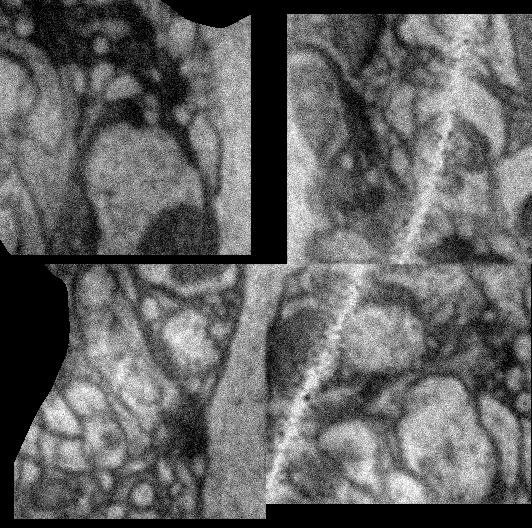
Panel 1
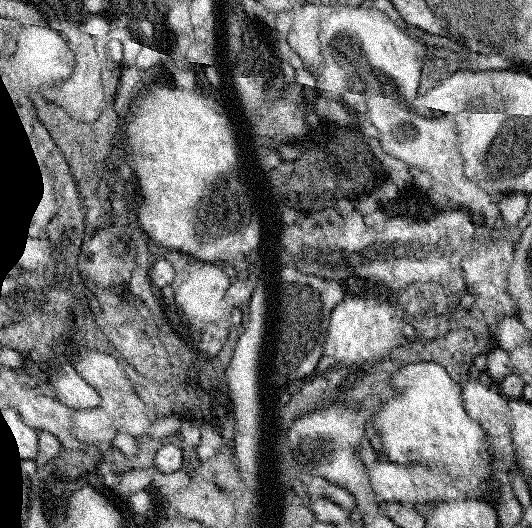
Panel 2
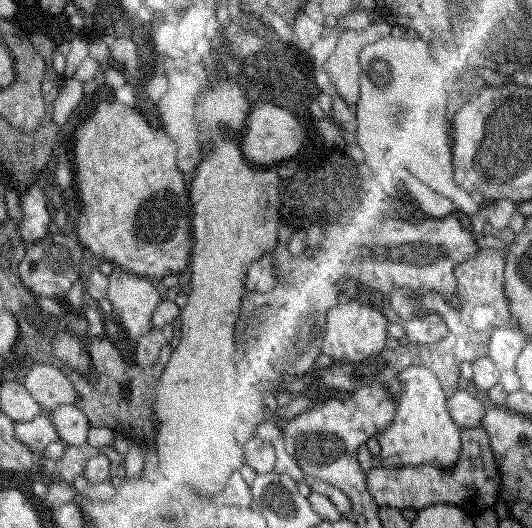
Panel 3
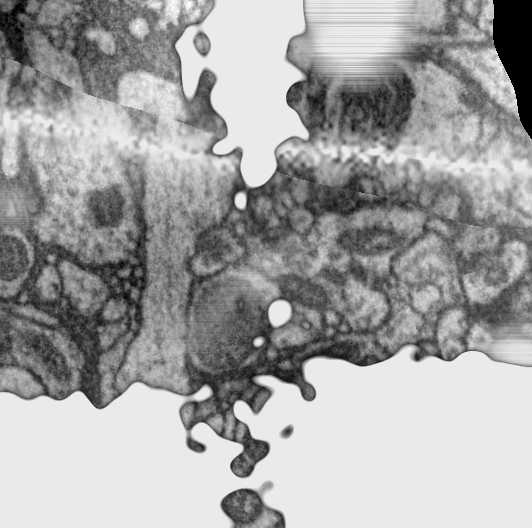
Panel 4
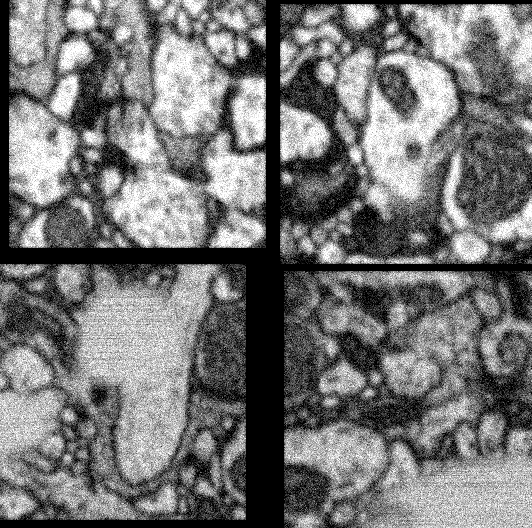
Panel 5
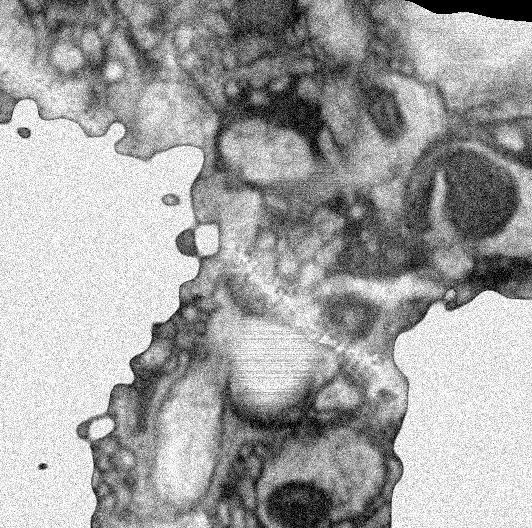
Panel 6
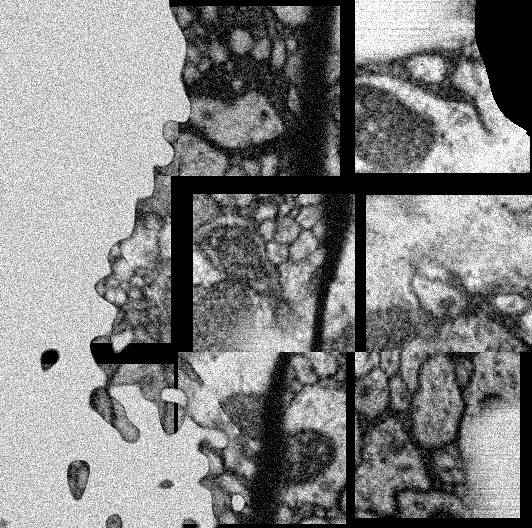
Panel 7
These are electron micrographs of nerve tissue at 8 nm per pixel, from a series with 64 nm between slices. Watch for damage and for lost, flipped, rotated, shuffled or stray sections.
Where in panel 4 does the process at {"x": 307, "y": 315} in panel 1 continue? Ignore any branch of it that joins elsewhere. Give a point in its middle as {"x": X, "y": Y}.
{"x": 228, "y": 323}

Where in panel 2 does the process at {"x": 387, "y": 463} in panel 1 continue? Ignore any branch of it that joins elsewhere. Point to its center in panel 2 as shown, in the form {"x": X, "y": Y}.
{"x": 368, "y": 455}

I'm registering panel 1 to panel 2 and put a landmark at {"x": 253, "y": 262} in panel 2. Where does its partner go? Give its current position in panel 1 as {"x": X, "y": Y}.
{"x": 230, "y": 303}

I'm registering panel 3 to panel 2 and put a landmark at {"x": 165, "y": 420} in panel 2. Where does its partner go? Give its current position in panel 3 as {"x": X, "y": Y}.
{"x": 97, "y": 432}

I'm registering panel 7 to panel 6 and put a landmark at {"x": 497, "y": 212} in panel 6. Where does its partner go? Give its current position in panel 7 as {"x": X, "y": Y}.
{"x": 415, "y": 146}

